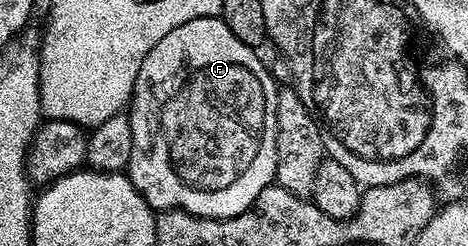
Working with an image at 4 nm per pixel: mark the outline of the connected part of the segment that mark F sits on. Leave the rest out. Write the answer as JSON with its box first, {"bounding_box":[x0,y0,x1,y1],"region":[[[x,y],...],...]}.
{"bounding_box":[128,17,280,218],"region":[[[221,17],[197,18],[180,24],[180,28],[172,28],[160,44],[156,44],[148,52],[148,56],[140,64],[140,72],[136,76],[134,93],[128,103],[130,127],[132,128],[132,152],[128,177],[130,183],[144,196],[151,210],[186,210],[197,218],[231,218],[244,212],[260,196],[265,186],[271,185],[276,178],[276,100],[280,89],[279,83],[274,83],[272,75],[266,71],[266,66],[257,58],[255,51],[246,46],[232,34],[228,24]]]}

